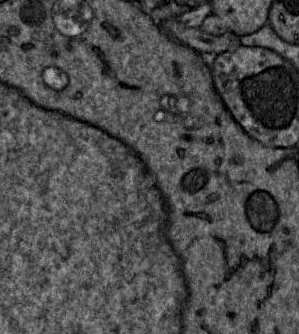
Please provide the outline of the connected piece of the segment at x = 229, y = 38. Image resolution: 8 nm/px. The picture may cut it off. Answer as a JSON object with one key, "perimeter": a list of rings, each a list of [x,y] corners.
{"perimeter":[[[176,18],[158,25],[172,39],[209,58],[226,51],[234,51],[241,46],[240,38],[231,31],[214,36],[202,32],[199,28],[186,27]]]}

